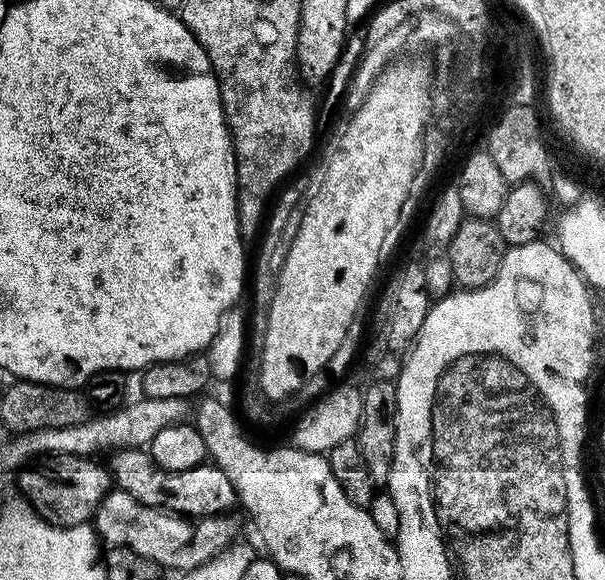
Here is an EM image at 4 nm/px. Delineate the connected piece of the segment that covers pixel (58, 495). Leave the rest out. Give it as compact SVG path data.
M67 453L42 455L36 462L38 464L30 463L19 472L24 499L52 523L62 526L89 524L111 491L108 467L104 463L96 464L96 459Z

